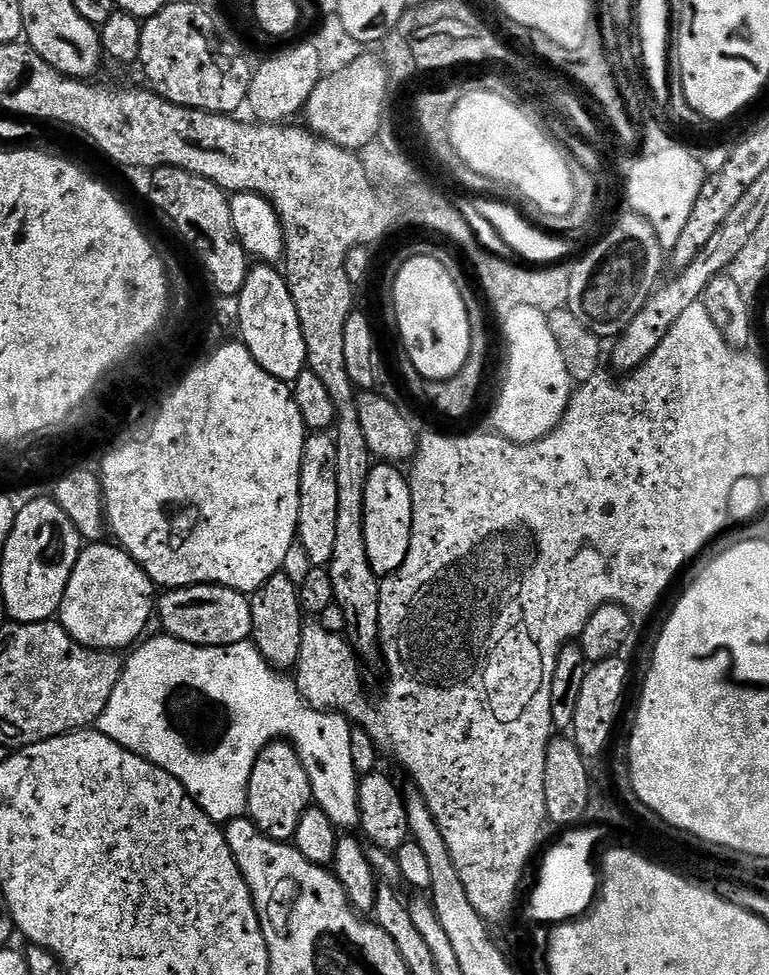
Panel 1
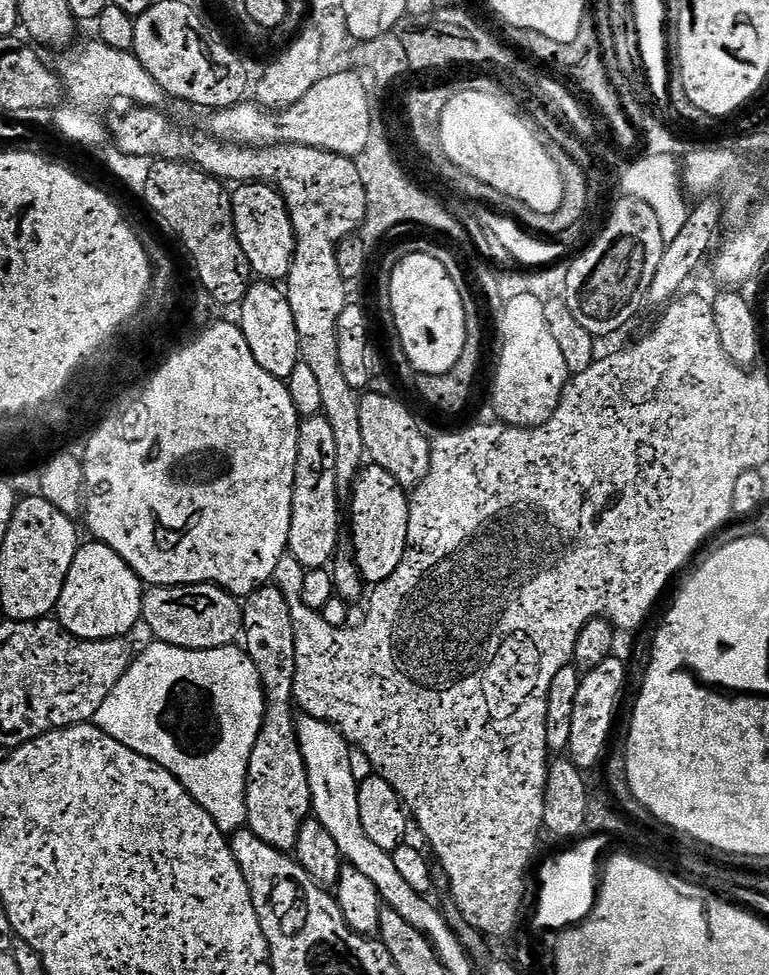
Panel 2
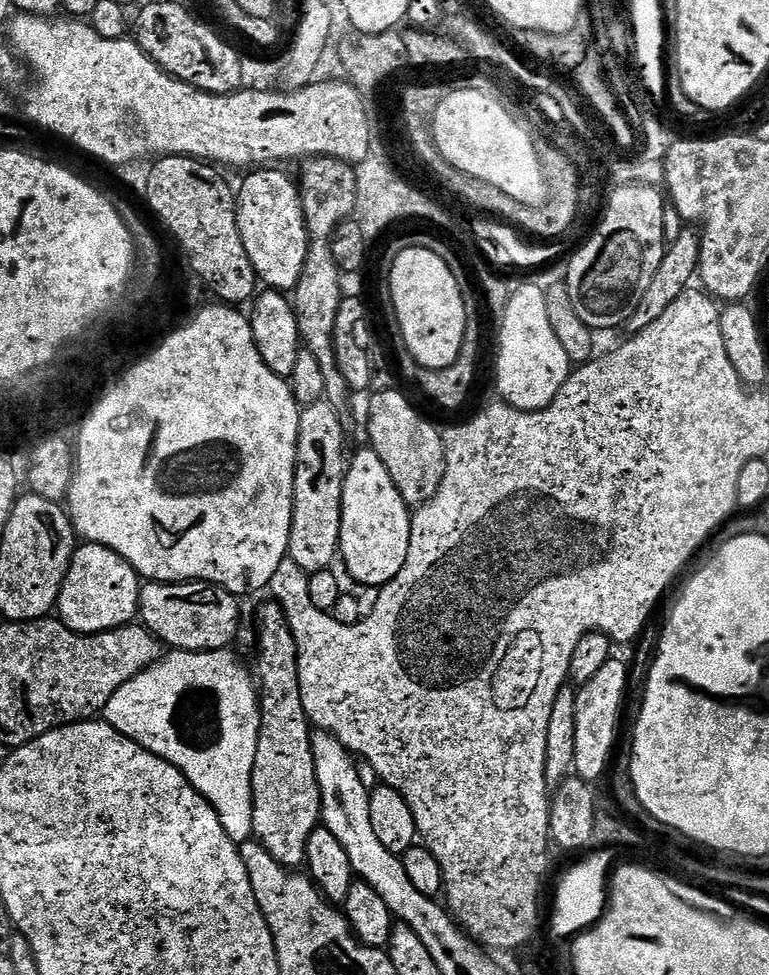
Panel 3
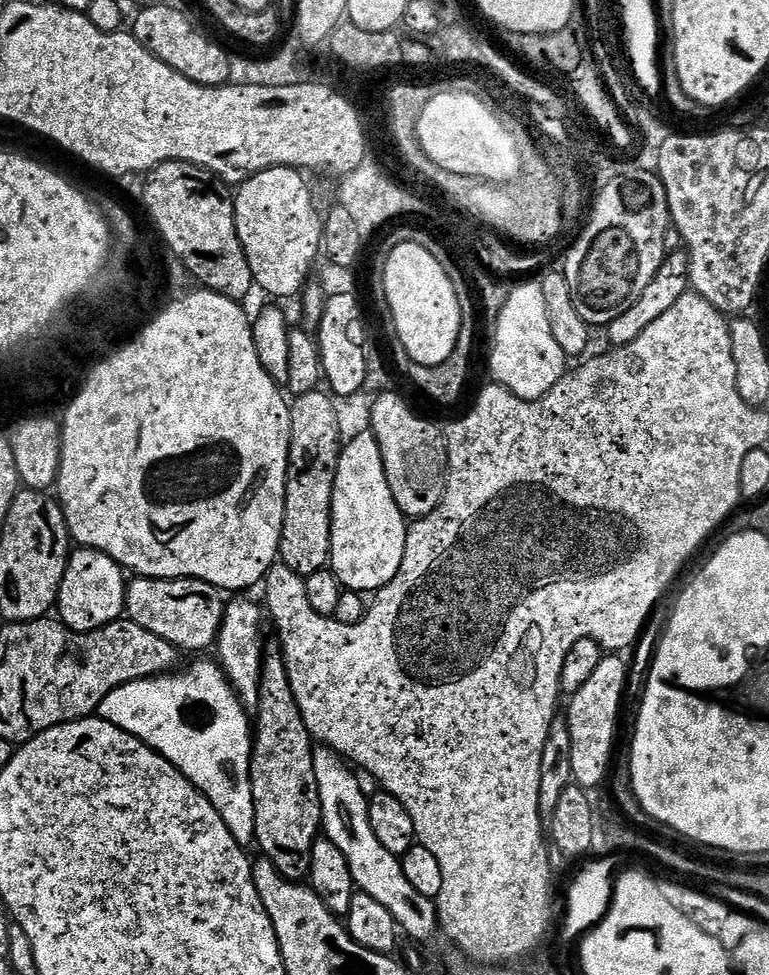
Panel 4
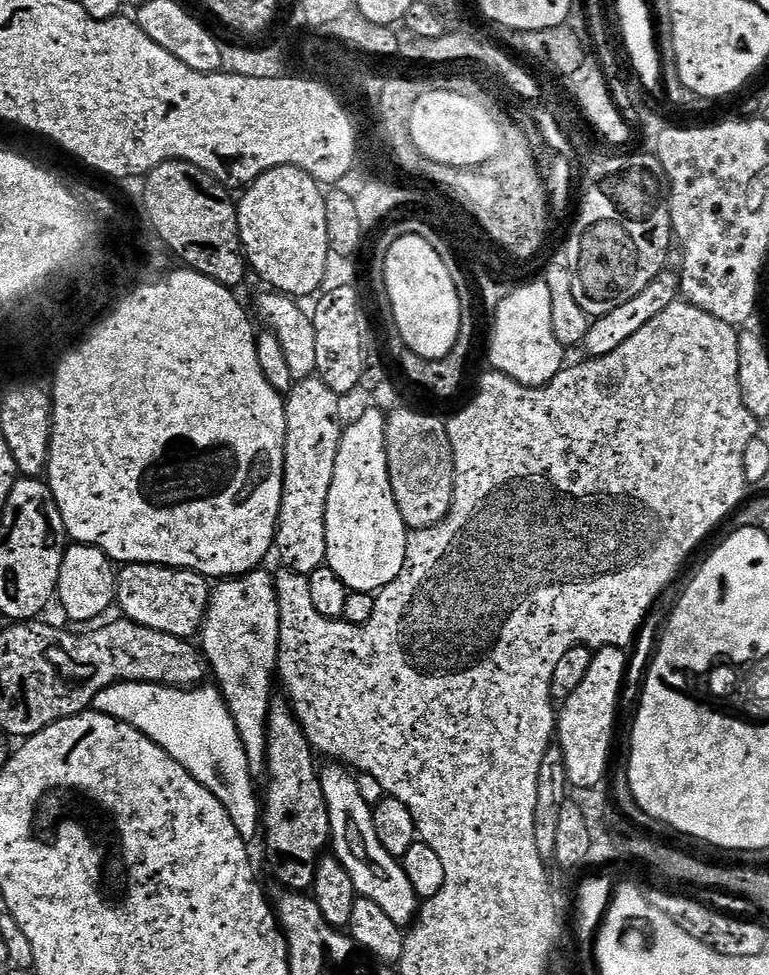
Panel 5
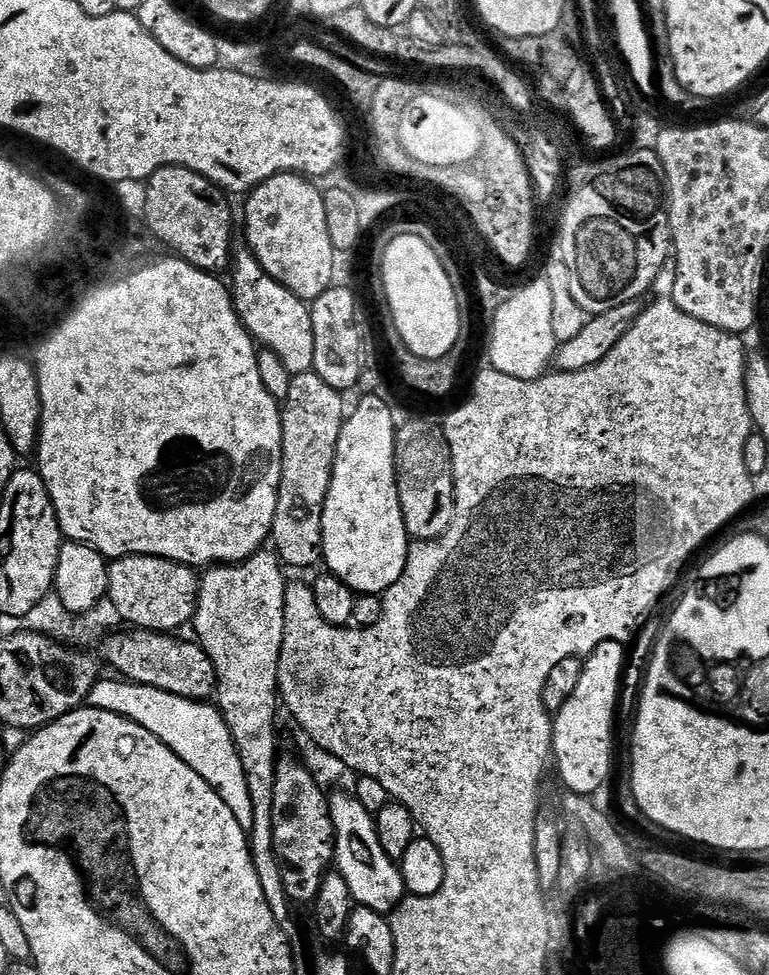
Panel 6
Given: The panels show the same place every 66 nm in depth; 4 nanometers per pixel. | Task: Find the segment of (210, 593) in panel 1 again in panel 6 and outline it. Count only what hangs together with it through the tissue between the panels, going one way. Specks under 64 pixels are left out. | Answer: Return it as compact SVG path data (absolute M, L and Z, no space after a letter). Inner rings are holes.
M123 556L121 560L112 560L108 565L107 597L118 606L118 611L125 625L146 632L175 633L175 628L183 624L191 625L197 610L197 594L199 592L199 575L195 569L173 560L163 560L157 556Z

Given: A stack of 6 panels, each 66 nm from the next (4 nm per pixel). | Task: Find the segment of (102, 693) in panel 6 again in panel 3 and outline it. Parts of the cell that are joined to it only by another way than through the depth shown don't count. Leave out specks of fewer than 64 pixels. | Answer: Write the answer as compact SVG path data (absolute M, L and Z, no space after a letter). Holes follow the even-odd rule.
M172 650L161 655L155 664L142 669L112 695L104 707L102 720L118 730L118 734L138 742L138 746L150 754L173 764L187 778L190 786L194 786L194 790L202 794L202 798L206 798L208 805L219 814L222 830L226 830L237 846L253 839L252 771L260 729L260 697L253 673L244 669L232 650Z

